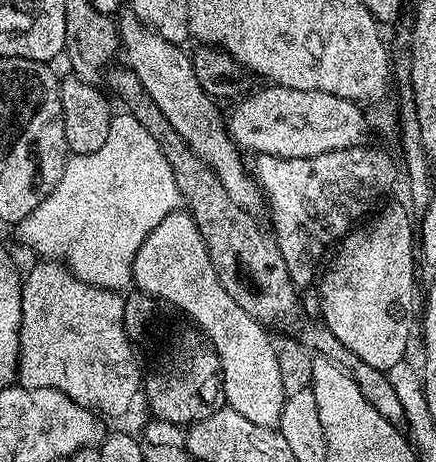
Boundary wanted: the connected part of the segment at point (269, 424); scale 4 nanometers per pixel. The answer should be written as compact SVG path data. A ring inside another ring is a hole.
M180 211L177 215L166 217L155 228L135 260L131 277L142 294L158 300L161 298L162 302L175 309L177 307L195 316L197 323L195 325L201 327L207 341L215 349L222 369L222 392L225 394L228 406L243 413L261 427L280 430L286 424L286 413L290 409L293 394L291 394L291 377L287 374L286 363L283 362L283 353L275 342L276 334L268 326L249 315L240 304L236 304L235 298L228 293L210 256L210 248L207 246L205 237L188 212Z

